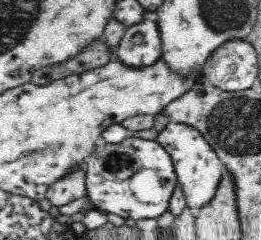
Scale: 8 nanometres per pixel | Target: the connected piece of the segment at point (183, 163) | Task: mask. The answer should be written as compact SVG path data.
M171 123L165 125L156 137L165 150L169 151L175 166L179 186L187 201L187 207L195 213L209 205L216 198L217 190L221 186L225 174L223 162L217 158L212 146L195 129L185 124Z

